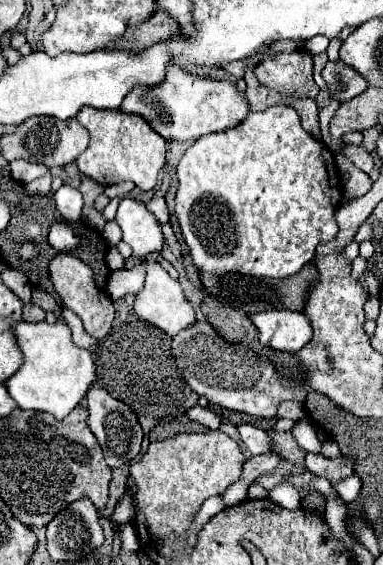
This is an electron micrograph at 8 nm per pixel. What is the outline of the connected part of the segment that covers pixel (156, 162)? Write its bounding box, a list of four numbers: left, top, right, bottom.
[77,106,167,190]

